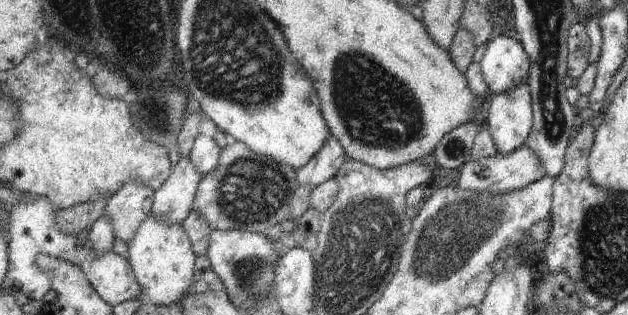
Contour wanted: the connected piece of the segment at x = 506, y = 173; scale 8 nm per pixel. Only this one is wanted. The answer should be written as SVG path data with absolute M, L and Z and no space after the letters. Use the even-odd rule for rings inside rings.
M527 145L507 156L493 155L469 161L461 170L460 180L457 182L460 187L498 193L526 187L548 174L542 160Z

